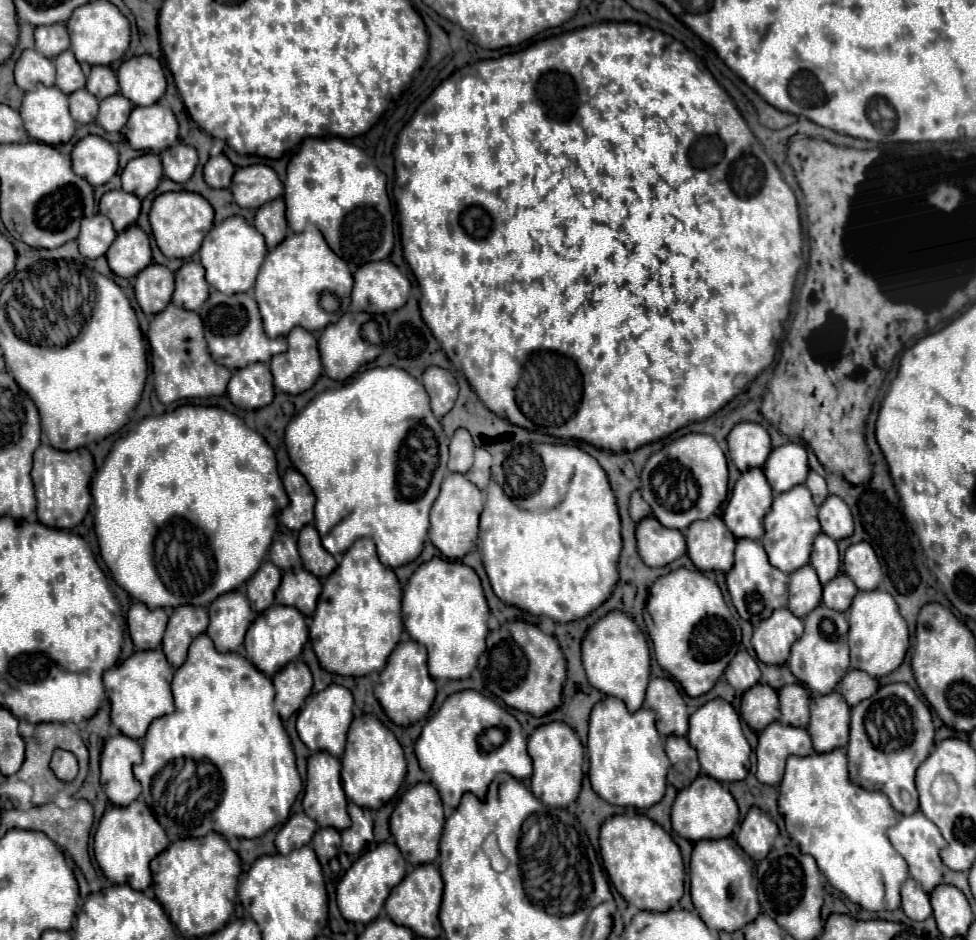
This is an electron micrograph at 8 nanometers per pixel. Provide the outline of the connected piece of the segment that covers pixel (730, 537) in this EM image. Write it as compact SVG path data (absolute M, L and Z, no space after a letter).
M712 516L700 522L692 522L684 532L688 556L698 570L722 570L728 572L734 562L734 534L724 526L722 518Z

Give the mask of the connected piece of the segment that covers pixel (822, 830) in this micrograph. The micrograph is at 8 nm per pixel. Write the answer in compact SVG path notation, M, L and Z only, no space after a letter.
M842 748L824 754L814 752L804 758L790 756L786 762L784 780L780 784L778 808L790 838L798 842L804 854L814 856L820 872L836 890L840 890L846 898L872 912L896 910L900 906L900 886L908 878L908 866L886 836L886 830L898 822L898 814L892 810L884 794L864 790L850 782L848 760Z

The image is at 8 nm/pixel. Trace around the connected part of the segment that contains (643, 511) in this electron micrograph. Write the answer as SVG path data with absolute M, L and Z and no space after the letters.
M640 490L632 492L632 498L630 498L630 516L632 516L632 520L634 520L634 522L640 522L642 518L646 518L646 516L650 516L650 514L652 514L652 510L650 510L650 506L644 502L644 498L640 496Z

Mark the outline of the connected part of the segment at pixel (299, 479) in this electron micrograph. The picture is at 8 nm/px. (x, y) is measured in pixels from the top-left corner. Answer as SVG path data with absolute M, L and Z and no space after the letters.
M288 468L286 474L282 476L284 488L288 490L288 506L282 510L280 520L286 528L290 530L300 530L306 524L314 522L314 504L316 496L312 494L310 486L306 484L304 476L296 468Z

